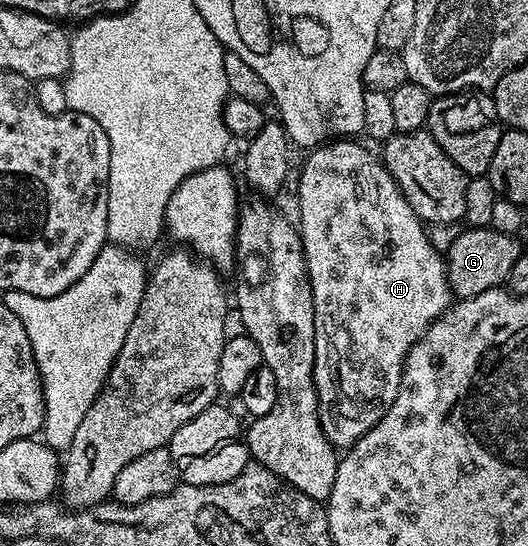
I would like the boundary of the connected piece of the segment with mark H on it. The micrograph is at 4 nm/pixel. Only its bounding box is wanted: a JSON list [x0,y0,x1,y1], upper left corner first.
[297,140,453,448]

